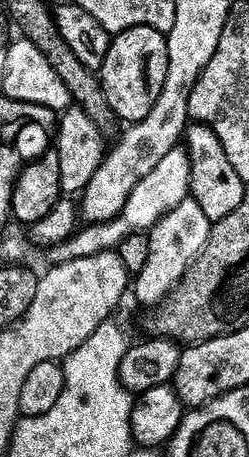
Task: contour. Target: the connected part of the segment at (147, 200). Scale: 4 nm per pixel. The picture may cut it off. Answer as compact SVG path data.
M182 149L170 151L152 170L152 173L136 185L116 218L89 224L59 246L51 247L44 255L48 261L47 264L57 265L70 260L79 260L80 257L96 256L100 252L117 250L126 238L149 232L163 216L189 198L190 183L193 179L193 160L189 154L186 156L185 153L187 154Z

